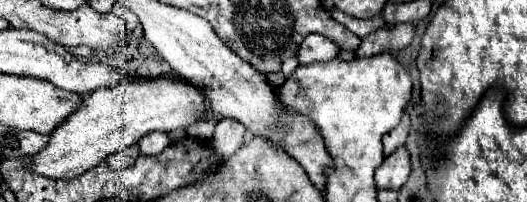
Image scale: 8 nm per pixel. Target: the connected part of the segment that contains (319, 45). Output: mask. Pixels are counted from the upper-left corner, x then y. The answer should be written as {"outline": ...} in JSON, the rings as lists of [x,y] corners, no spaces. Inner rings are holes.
{"outline":[[[311,35],[311,37],[305,37],[303,43],[299,45],[299,51],[297,51],[297,59],[299,59],[299,65],[311,65],[311,63],[321,63],[321,61],[327,61],[327,59],[333,59],[337,55],[339,47],[331,41],[327,41],[327,37],[323,35]]]}

